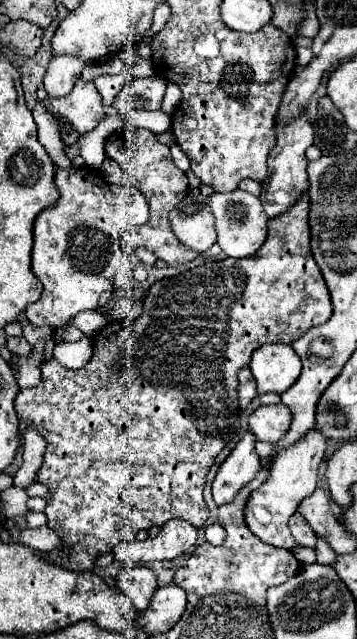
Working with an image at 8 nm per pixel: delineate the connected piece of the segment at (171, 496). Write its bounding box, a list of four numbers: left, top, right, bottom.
[16,193,332,571]

